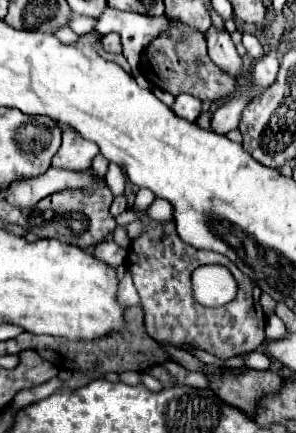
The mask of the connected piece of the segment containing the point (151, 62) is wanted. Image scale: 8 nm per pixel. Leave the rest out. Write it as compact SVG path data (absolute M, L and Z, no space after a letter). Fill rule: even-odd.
M172 22L172 28L164 32L158 40L154 40L140 56L140 72L160 90L176 94L192 94L198 100L222 100L236 92L236 82L230 80L226 72L220 72L216 64L212 64L208 52L206 52L206 40L204 34L198 30L192 30L190 26L184 26L182 22ZM184 36L184 40L180 40Z

